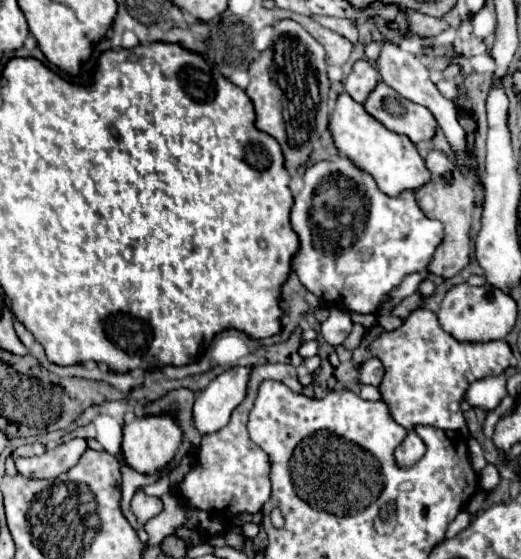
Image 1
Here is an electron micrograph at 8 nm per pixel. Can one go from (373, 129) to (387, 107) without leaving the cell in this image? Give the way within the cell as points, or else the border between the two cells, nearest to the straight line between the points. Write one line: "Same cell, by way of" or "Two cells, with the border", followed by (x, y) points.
Two cells, with the border (364, 104), (365, 110), (371, 116), (377, 118), (379, 122), (382, 122), (391, 132), (404, 134), (409, 137), (413, 144), (419, 146)

